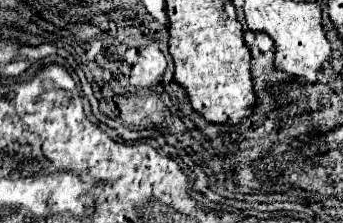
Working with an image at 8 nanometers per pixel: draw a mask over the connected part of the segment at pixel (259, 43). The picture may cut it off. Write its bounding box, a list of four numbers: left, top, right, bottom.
[244,31,274,51]

